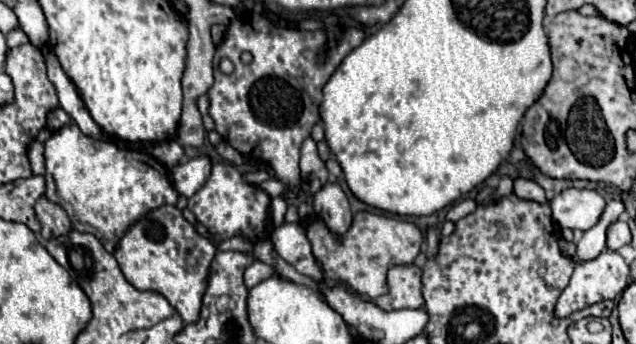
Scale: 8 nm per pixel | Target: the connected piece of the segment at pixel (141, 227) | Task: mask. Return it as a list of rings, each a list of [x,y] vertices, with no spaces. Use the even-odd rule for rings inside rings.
[[[166,204],[132,226],[120,240],[114,256],[132,286],[136,286],[138,290],[162,294],[178,310],[186,324],[192,324],[200,318],[202,296],[206,292],[216,246],[208,238],[200,236],[196,228],[188,220],[184,220],[182,212],[176,206]]]

